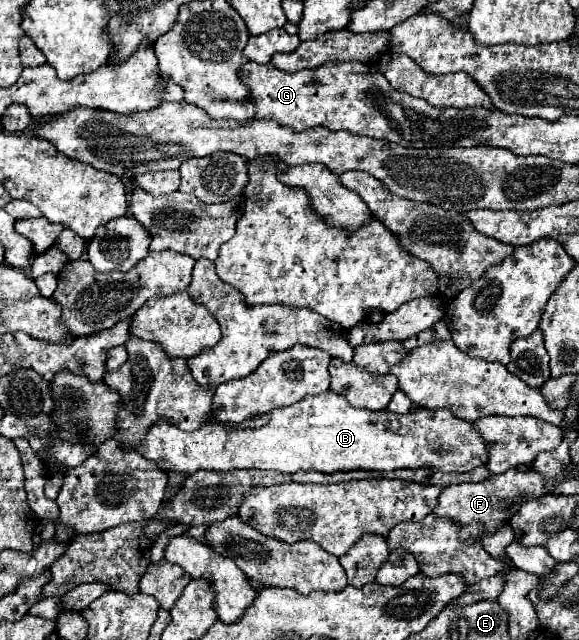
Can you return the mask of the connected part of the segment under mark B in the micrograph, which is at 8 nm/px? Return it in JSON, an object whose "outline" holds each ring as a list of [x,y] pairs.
{"outline":[[[324,391],[316,397],[264,413],[268,423],[250,427],[260,413],[248,417],[238,429],[228,429],[216,421],[202,429],[186,433],[156,421],[148,429],[138,453],[152,459],[162,471],[196,473],[198,469],[230,471],[230,469],[270,469],[280,473],[296,471],[394,471],[394,469],[438,469],[466,473],[486,465],[488,451],[478,429],[470,421],[460,421],[448,409],[412,409],[406,415],[392,411],[370,411],[352,407],[344,395]]]}

